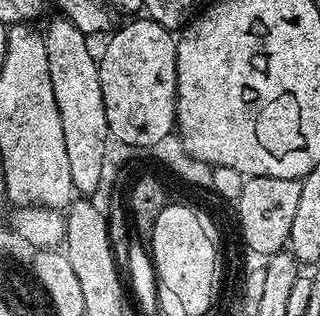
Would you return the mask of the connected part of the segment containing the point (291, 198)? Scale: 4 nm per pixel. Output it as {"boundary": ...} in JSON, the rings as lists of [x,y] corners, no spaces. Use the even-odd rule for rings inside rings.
{"boundary":[[[246,177],[243,191],[235,202],[237,221],[241,224],[241,237],[250,254],[268,259],[273,253],[282,252],[288,246],[291,223],[295,223],[295,210],[299,208],[299,194],[303,191],[298,178]]]}

